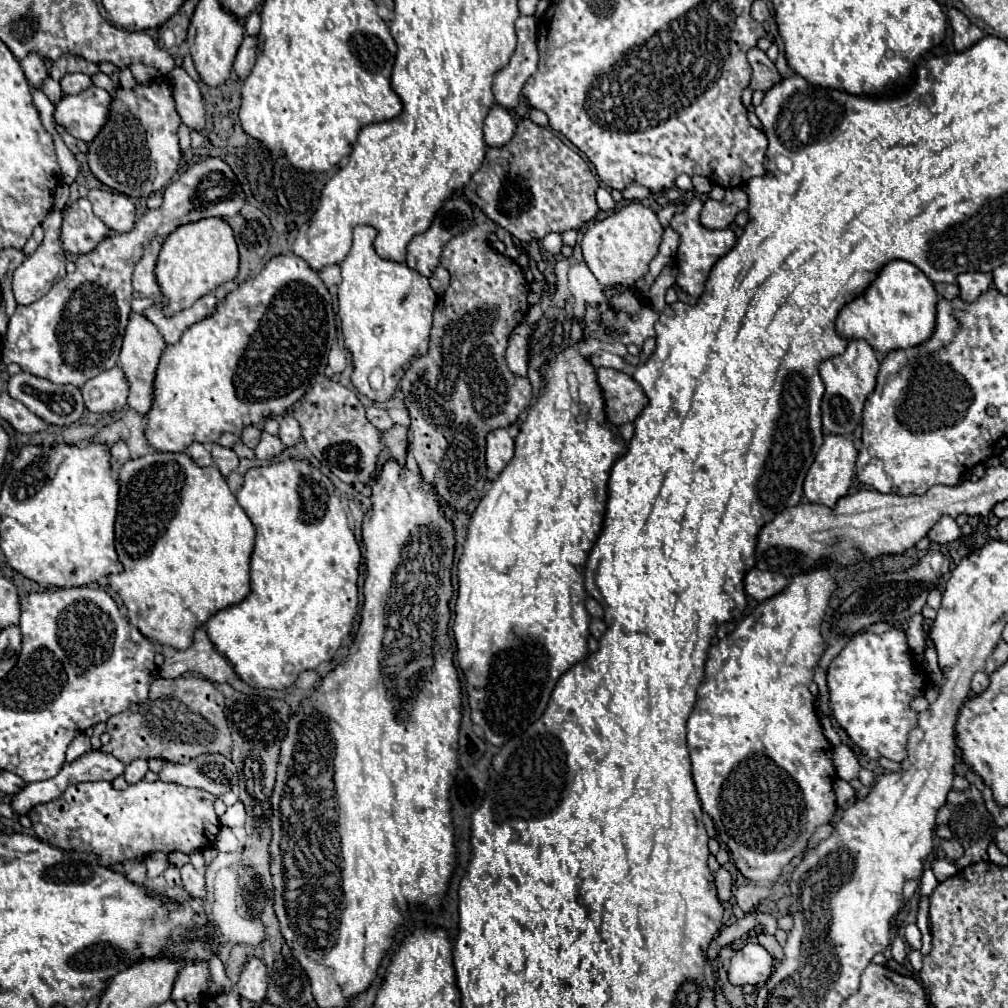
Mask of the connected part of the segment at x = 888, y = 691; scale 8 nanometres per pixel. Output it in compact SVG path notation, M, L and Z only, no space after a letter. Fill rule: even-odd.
M900 630L884 634L860 632L848 640L828 666L828 692L834 718L872 760L886 756L902 762L906 758L906 738L918 722L910 700L924 692L924 688L926 676L914 672L908 640Z

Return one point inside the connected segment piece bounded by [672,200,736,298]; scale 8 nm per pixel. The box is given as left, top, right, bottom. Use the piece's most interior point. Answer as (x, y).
(700, 249)

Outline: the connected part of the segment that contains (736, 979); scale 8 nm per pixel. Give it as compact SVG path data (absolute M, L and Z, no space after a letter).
M748 942L732 956L728 966L728 982L732 986L764 984L772 974L772 962L772 956L760 944Z

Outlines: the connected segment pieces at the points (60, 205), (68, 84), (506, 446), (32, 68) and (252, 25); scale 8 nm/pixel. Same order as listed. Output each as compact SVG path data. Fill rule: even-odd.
M60 184L60 186L56 188L56 196L54 196L54 208L64 210L64 206L68 204L68 198L70 198L70 186L68 186L68 184Z
M66 74L60 80L60 86L62 86L62 92L64 94L78 94L80 90L90 88L92 86L92 80L86 74Z
M506 428L488 432L486 436L486 466L494 474L502 472L514 456L514 440Z
M30 52L20 64L22 64L22 70L24 70L26 78L32 82L32 86L40 88L42 80L48 76L48 68L46 68L42 56L36 54L36 52Z
M257 12L250 14L245 20L245 31L251 36L257 36L261 28L261 17Z

